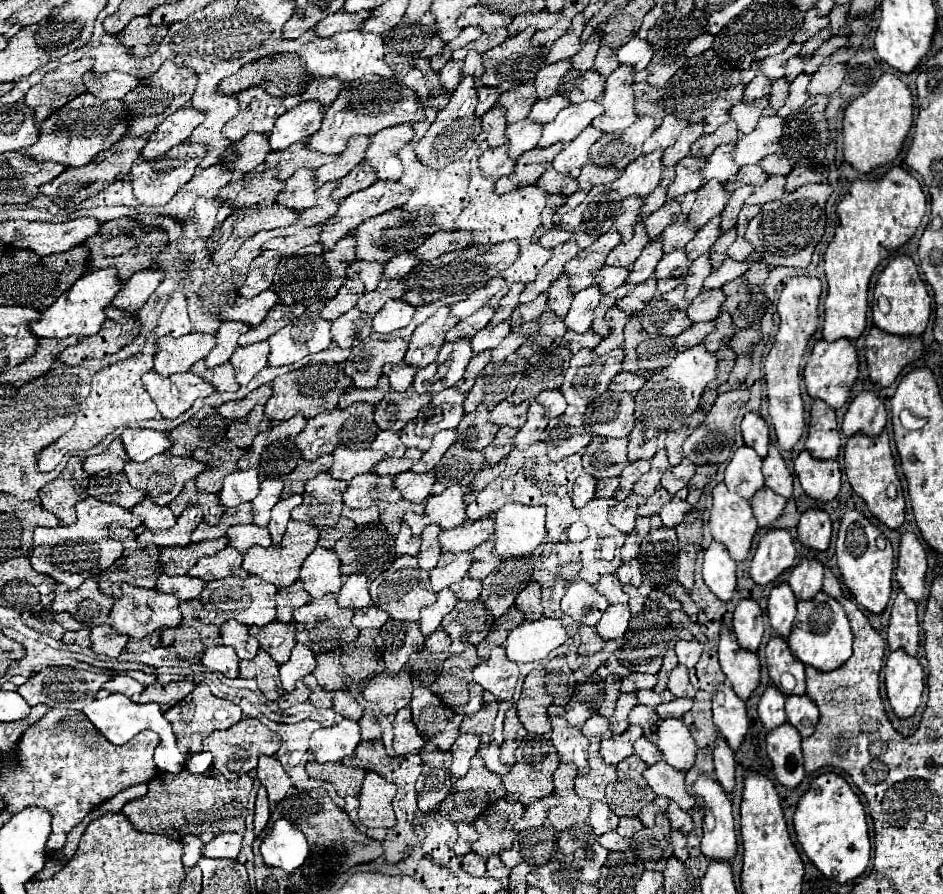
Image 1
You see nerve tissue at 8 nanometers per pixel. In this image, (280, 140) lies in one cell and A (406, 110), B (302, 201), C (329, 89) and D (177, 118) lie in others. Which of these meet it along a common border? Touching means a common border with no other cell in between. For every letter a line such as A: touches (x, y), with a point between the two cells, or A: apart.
A: touches (319, 125)
B: apart
C: touches (316, 101)
D: apart

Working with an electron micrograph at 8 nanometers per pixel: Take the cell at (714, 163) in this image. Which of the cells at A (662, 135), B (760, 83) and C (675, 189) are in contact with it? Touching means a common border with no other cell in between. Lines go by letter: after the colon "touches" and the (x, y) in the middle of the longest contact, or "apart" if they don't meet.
A: apart
B: apart
C: touches (700, 170)

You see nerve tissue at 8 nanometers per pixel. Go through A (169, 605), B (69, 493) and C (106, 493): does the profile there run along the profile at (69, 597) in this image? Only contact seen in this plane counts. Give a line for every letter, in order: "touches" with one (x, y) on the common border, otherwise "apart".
A: touches (109, 611)
B: apart
C: apart

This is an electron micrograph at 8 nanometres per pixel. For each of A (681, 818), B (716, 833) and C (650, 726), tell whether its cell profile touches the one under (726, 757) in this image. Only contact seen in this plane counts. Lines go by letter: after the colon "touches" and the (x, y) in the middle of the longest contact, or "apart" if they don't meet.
A: apart
B: touches (721, 784)
C: apart

